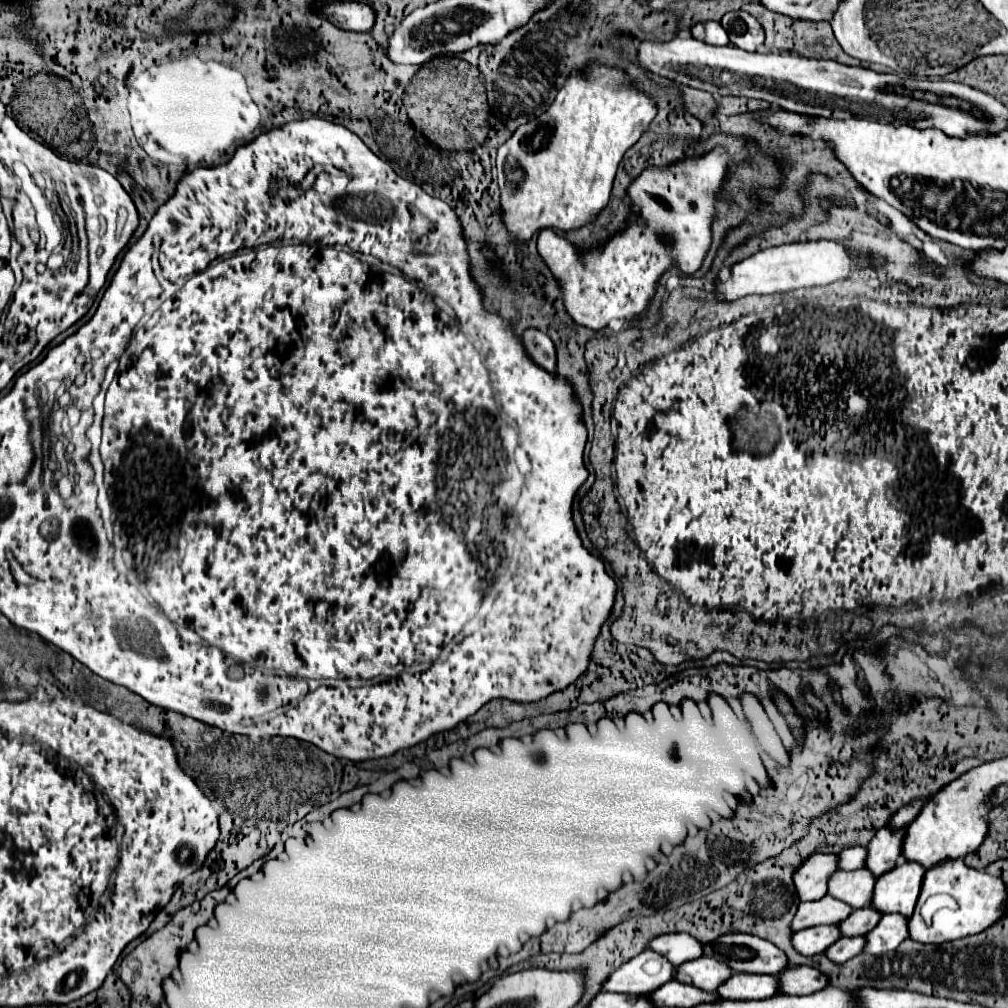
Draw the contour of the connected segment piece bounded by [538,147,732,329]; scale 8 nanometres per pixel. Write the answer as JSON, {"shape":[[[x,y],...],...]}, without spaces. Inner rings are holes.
{"shape":[[[716,147],[700,159],[690,157],[670,167],[646,169],[628,189],[634,211],[630,227],[624,233],[616,233],[600,249],[584,255],[558,233],[540,231],[538,253],[562,283],[564,305],[576,323],[602,329],[612,319],[634,319],[648,309],[648,301],[656,293],[658,277],[668,267],[676,265],[684,273],[694,273],[702,265],[710,245],[716,191],[720,191],[728,165],[732,165],[728,151]],[[664,237],[670,237],[668,247],[662,243]]]}

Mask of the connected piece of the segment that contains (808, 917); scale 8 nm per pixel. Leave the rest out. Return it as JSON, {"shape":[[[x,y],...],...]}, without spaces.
{"shape":[[[830,895],[822,897],[820,901],[812,901],[812,903],[800,903],[796,917],[792,921],[792,929],[800,931],[800,929],[808,929],[808,927],[816,927],[816,925],[838,925],[840,921],[844,921],[854,909]]]}

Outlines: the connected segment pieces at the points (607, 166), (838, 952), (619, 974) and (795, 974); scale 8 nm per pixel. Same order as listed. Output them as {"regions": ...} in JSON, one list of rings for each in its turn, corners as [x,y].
{"regions":[[[[592,65],[592,69],[590,77],[568,77],[550,109],[538,119],[518,127],[498,149],[496,181],[500,187],[500,211],[514,247],[528,243],[530,237],[544,227],[570,233],[592,223],[608,205],[620,159],[642,137],[656,115],[656,103],[648,95],[636,91],[620,69],[596,65]]],[[[840,937],[836,945],[826,949],[826,957],[834,963],[844,963],[856,955],[860,955],[864,949],[864,937]]],[[[644,951],[638,957],[618,967],[604,983],[604,991],[650,995],[660,985],[674,981],[678,967],[654,951]]],[[[788,967],[778,979],[784,995],[810,995],[828,985],[828,979],[816,967]]]]}

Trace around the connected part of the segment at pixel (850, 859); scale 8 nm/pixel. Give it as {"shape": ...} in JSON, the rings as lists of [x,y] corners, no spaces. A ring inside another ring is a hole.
{"shape":[[[850,847],[844,849],[840,855],[840,869],[862,869],[864,867],[864,857],[868,857],[866,847]]]}

